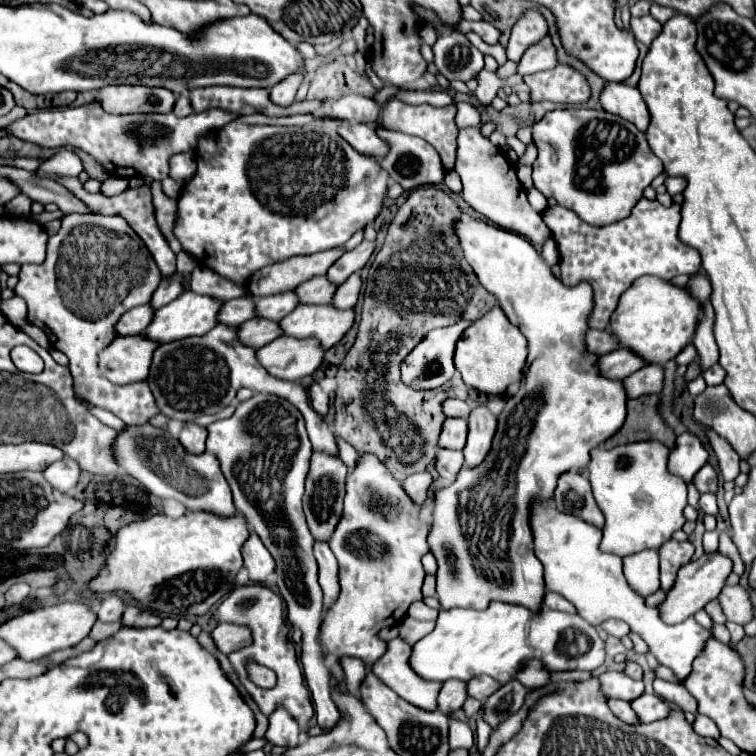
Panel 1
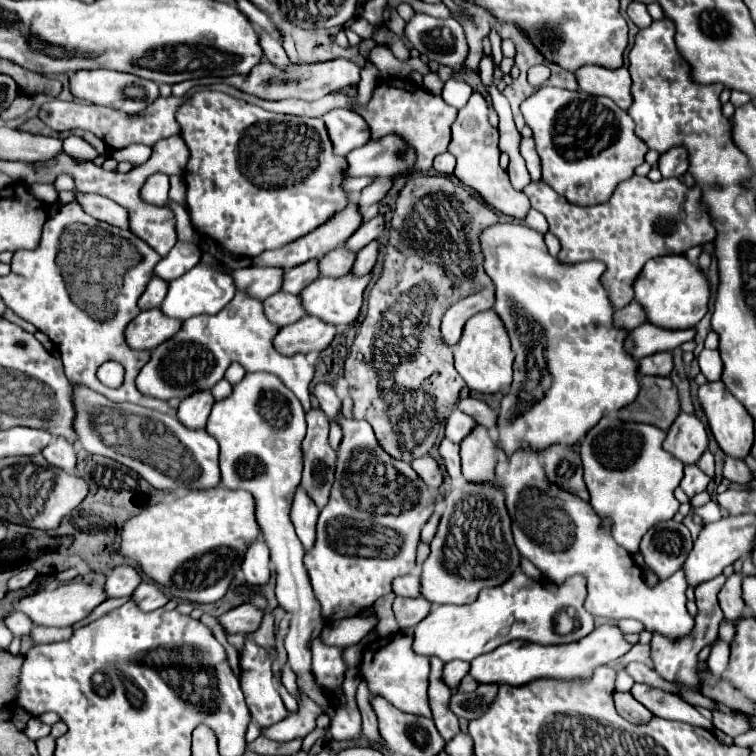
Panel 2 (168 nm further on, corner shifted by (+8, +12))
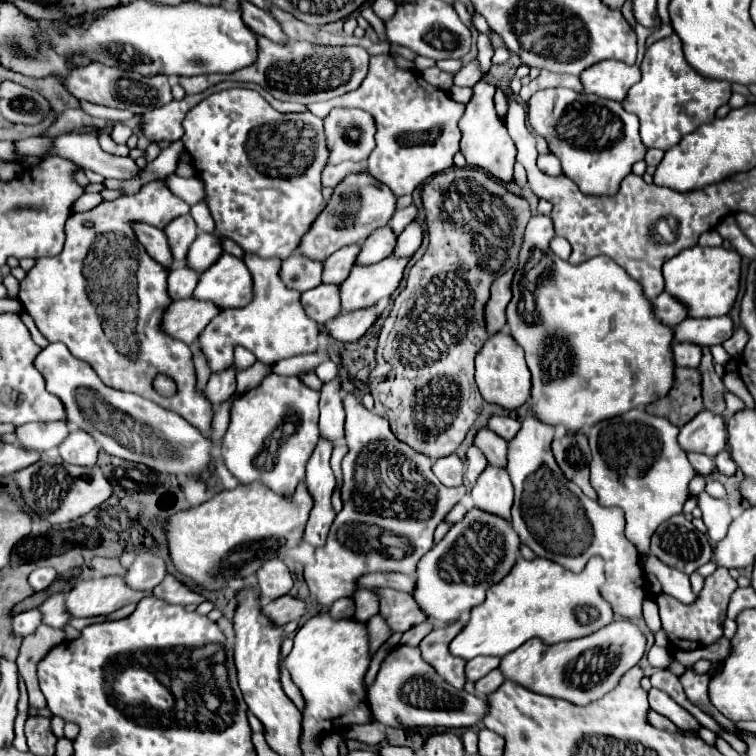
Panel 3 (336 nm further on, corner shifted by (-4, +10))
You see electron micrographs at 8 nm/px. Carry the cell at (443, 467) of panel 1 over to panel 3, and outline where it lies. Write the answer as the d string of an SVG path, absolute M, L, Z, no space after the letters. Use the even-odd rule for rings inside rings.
M470 446L466 452L466 478L474 484L486 466L488 466L488 460L484 458L482 450L476 446Z

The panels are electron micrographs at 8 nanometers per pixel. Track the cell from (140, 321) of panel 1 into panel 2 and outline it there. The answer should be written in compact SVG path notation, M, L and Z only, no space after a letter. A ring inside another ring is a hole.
M152 278L150 284L146 286L144 294L140 296L138 300L138 308L140 310L152 310L152 308L158 308L162 304L162 300L166 298L166 292L168 292L168 284L160 278Z

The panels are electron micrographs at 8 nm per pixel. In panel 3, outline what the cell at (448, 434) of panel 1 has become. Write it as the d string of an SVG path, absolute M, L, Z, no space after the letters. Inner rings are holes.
M482 428L474 440L474 446L478 446L490 466L496 466L496 468L506 468L506 454L508 454L508 442L504 438L500 438L498 434L492 434L488 428Z

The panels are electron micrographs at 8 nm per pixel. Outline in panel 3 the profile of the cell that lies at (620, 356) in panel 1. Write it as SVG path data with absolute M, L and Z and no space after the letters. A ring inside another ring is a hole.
M726 316L716 318L688 318L676 326L676 342L688 340L698 346L722 344L734 334L734 322Z

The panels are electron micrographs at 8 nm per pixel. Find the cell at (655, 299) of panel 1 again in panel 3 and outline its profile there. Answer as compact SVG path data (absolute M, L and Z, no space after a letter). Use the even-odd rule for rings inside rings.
M692 246L680 252L676 258L670 258L664 268L666 292L678 298L688 306L692 318L710 318L724 316L732 310L736 296L740 292L740 272L742 272L742 256L736 250L718 248L702 248Z

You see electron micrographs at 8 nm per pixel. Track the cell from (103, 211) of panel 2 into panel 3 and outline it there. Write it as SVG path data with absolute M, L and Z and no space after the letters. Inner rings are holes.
M136 224L134 230L136 230L138 240L144 244L146 252L148 252L158 264L162 264L166 270L170 270L174 258L172 258L168 240L164 238L164 232L158 230L158 228L154 228L154 226L148 226L148 224Z

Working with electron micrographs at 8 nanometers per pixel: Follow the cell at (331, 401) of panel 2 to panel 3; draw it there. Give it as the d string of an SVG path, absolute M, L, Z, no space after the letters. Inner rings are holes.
M346 394L344 408L348 444L348 454L342 460L344 506L332 522L326 546L316 548L314 560L304 566L310 594L326 608L342 596L352 596L356 578L362 574L414 574L418 560L434 546L436 526L466 494L464 486L446 488L432 474L432 460L400 442L392 434L388 420L366 410L352 394Z

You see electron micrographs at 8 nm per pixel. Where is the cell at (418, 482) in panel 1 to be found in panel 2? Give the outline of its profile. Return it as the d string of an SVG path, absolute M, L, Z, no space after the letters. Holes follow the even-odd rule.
M430 456L418 458L412 462L412 468L424 480L424 484L428 484L430 488L438 488L442 484L442 474L440 474L440 468L434 458L430 458Z

